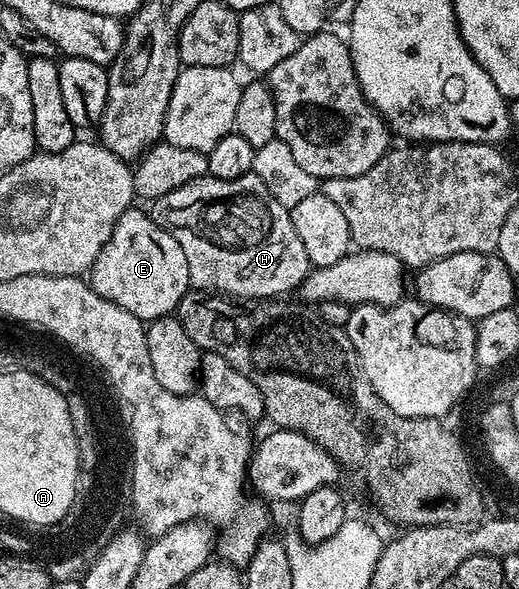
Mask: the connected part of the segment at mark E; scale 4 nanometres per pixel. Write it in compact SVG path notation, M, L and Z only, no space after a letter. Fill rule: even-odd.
M132 207L123 213L113 227L101 255L97 255L89 270L89 284L97 291L97 295L117 303L117 307L125 307L125 311L144 323L155 321L158 317L172 316L178 310L181 299L192 288L189 263L185 263L185 251L181 251L171 232L152 217L146 217L138 207Z

